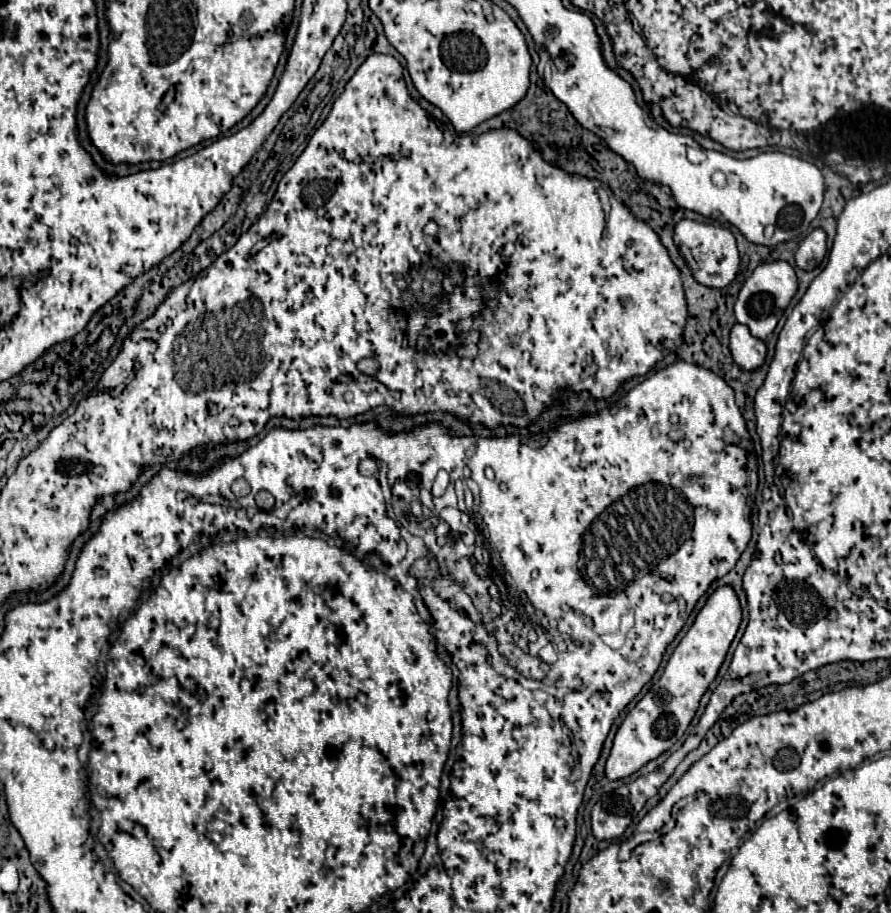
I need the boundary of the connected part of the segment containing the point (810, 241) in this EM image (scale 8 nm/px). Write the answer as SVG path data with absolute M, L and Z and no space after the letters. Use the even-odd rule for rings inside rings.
M817 228L799 244L799 248L795 252L795 264L801 270L813 270L821 264L825 254L827 254L825 232L821 228Z

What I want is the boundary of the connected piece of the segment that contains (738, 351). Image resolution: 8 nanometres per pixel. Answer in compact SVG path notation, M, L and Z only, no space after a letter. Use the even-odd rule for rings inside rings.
M735 324L735 328L731 330L729 350L731 350L733 362L745 372L755 372L757 368L761 368L767 354L763 340L753 338L749 334L749 328L741 324Z

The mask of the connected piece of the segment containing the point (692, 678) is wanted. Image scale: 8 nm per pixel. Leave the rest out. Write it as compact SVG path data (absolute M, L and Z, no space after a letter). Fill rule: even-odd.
M729 586L717 588L709 596L703 610L697 614L693 626L673 650L657 686L653 686L653 690L647 692L643 700L639 700L639 704L627 714L627 718L619 726L605 766L605 776L609 780L621 780L631 776L649 760L655 760L659 754L669 750L685 734L689 722L693 720L699 708L701 696L715 680L727 656L727 650L739 630L739 624L741 606L735 592Z

